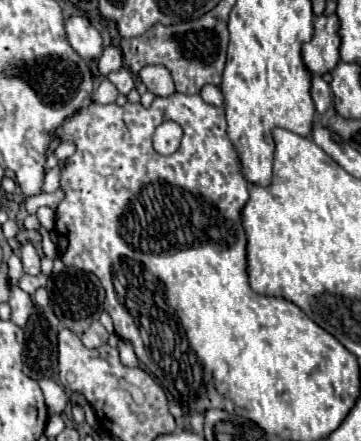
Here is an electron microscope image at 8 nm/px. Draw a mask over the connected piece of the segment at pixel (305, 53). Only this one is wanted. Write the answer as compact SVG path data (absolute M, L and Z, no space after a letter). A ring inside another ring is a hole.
M320 16L314 20L314 36L302 46L302 58L310 74L324 76L336 68L340 60L336 16Z

